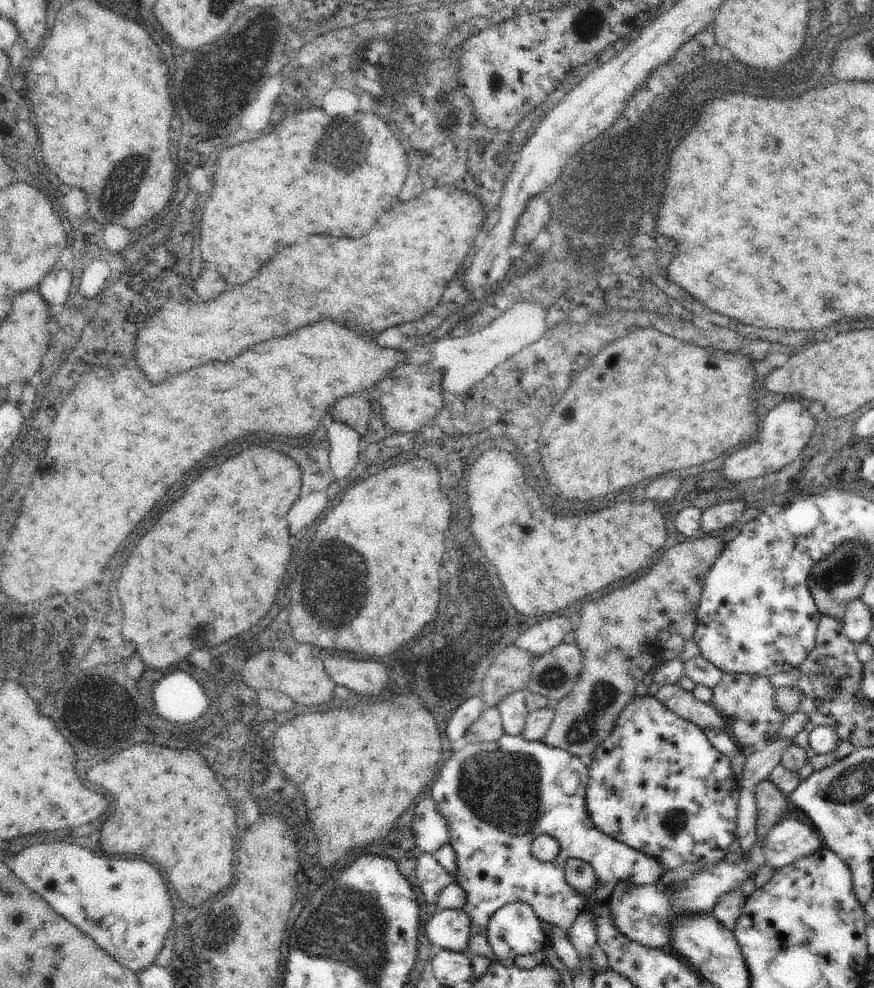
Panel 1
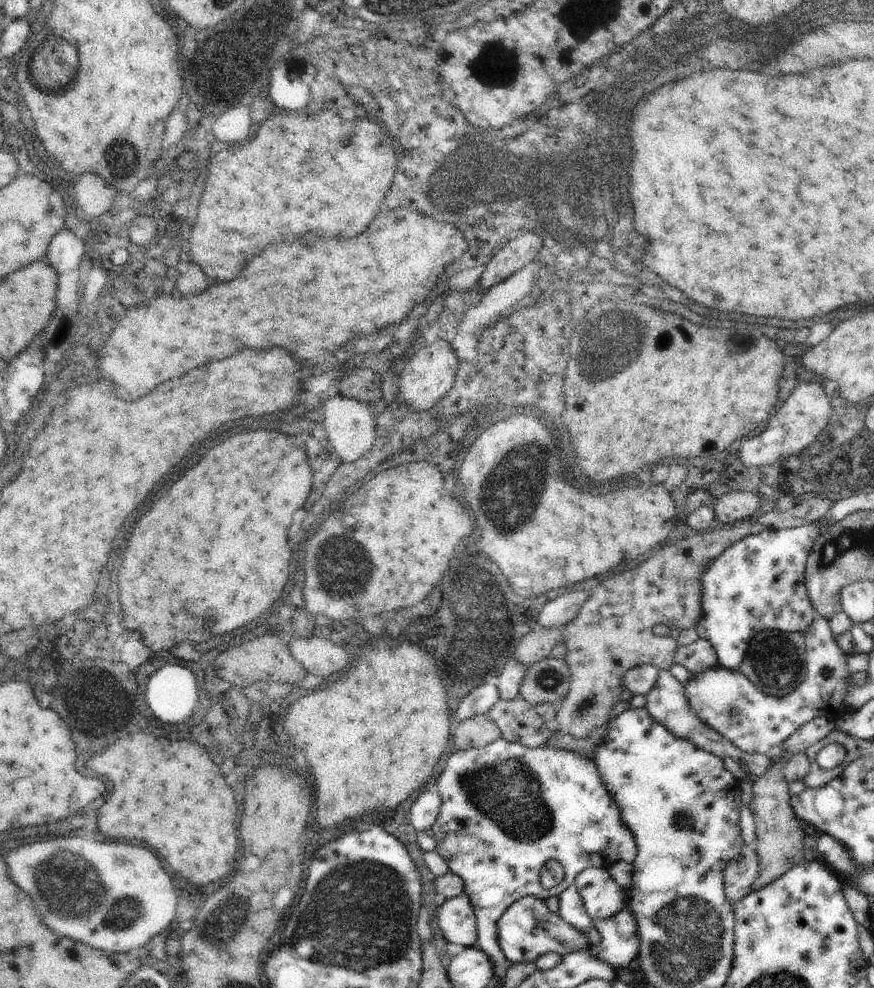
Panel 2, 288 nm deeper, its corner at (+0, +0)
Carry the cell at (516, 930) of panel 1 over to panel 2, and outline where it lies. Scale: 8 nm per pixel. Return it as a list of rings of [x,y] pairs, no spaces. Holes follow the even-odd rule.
[[[525,896],[525,898],[513,902],[501,914],[501,918],[497,920],[497,944],[511,964],[535,962],[535,958],[545,954],[545,952],[555,952],[555,954],[563,956],[563,954],[573,952],[573,950],[589,948],[587,936],[573,930],[567,922],[563,922],[559,918],[559,914],[551,914],[547,910],[545,902],[541,902],[533,896]]]

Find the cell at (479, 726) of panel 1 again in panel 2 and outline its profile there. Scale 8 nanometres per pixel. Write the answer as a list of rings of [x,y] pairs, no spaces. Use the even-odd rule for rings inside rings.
[[[483,714],[483,716],[471,716],[463,720],[453,734],[453,746],[457,750],[467,750],[467,748],[483,748],[491,744],[493,740],[501,738],[499,728],[493,724],[493,720]]]

